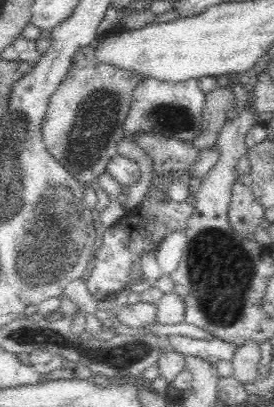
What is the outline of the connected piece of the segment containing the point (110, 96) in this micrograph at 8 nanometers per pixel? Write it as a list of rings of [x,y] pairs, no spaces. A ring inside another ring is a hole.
[[[99,38],[89,47],[72,57],[69,71],[49,100],[41,133],[46,150],[73,176],[77,182],[88,185],[97,181],[99,175],[106,173],[108,161],[118,155],[117,144],[125,138],[124,121],[130,110],[133,89],[143,81],[137,72],[121,70],[109,64],[97,64],[95,52]]]

